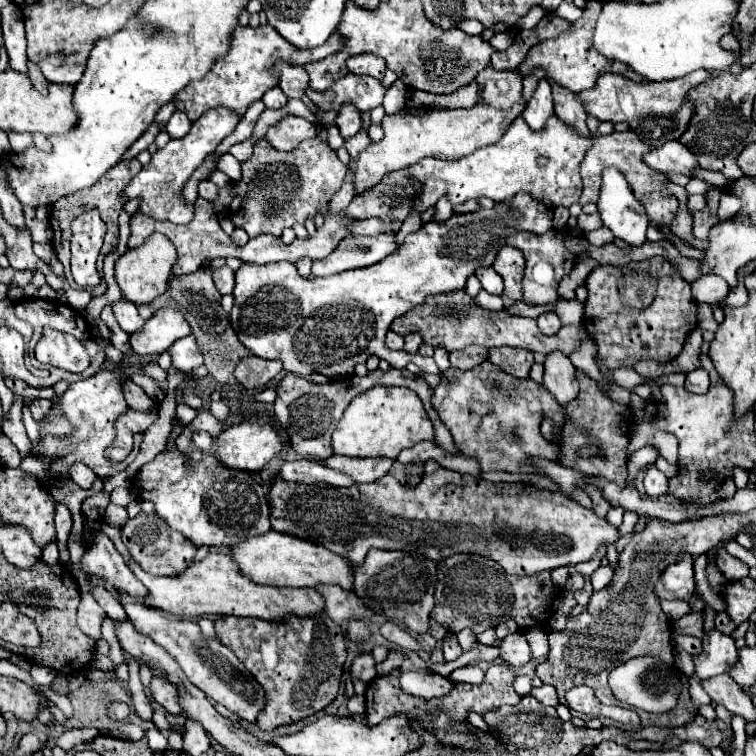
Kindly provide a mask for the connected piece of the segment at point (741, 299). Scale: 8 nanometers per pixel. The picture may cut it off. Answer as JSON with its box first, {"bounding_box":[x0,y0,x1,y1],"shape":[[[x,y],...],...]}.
{"bounding_box":[722,267,748,307],"shape":[[[744,267],[744,269],[740,269],[738,271],[738,285],[728,293],[728,297],[724,299],[724,303],[722,303],[722,307],[724,305],[730,305],[730,307],[740,307],[740,305],[744,305],[746,303],[746,297],[748,297],[748,291],[746,291],[746,287],[744,287],[744,277],[746,277],[746,271],[748,271],[748,267]]]}

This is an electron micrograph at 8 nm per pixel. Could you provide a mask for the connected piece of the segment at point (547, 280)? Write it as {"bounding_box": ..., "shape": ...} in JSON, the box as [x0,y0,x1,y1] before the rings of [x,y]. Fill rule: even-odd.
{"bounding_box":[506,229,576,305],"shape":[[[556,229],[544,235],[536,235],[530,231],[516,231],[514,235],[508,237],[506,243],[512,247],[518,247],[526,257],[526,271],[522,279],[524,303],[526,305],[546,305],[546,303],[558,301],[558,283],[562,281],[562,277],[566,277],[572,271],[576,263],[576,255],[570,253],[570,249],[566,249],[564,233]]]}

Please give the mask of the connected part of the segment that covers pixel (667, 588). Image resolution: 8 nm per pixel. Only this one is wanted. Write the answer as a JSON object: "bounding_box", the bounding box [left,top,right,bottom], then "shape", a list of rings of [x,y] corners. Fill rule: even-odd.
{"bounding_box":[654,555,694,601],"shape":[[[680,555],[674,565],[668,565],[654,585],[654,593],[660,599],[680,599],[688,601],[694,595],[694,559],[690,555]]]}

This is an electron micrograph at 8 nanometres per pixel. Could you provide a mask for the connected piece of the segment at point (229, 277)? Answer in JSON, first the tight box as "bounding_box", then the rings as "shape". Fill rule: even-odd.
{"bounding_box":[212,265,234,295],"shape":[[[224,265],[224,267],[220,267],[218,271],[212,271],[212,277],[214,277],[214,283],[216,283],[216,287],[218,287],[218,291],[220,291],[222,295],[232,293],[232,289],[234,289],[234,271],[230,271],[230,269]]]}

